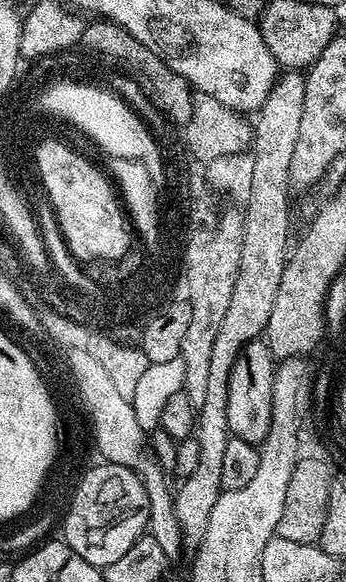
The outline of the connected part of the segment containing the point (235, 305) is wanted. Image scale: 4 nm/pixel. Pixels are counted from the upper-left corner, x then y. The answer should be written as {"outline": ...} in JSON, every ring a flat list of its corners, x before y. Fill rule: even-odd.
{"outline":[[286,69,278,73,267,100,263,100,261,109,256,111,251,126,251,154,254,154,253,167,249,170,249,199,243,205,243,252,239,255,239,272,235,276,235,292,231,292,231,305,223,316,223,325,215,335,215,345,211,351,211,364,207,379,207,393,203,404,195,414,195,437,199,444,199,464,195,472,180,479,181,487,173,494,175,519,181,529,181,544,186,551,196,552,201,546,203,532,207,532,207,523,211,521,211,512,215,500,221,495,223,480,223,455,231,437,227,424,227,384,231,380,231,368,239,352,248,342,260,339,265,333,267,320,271,320,271,307,275,304,275,295,279,292,279,280,283,277,283,268,287,251,291,246,289,238,289,190,291,191,291,156,295,156,295,144,299,140,299,123,303,117,303,96,305,95,305,74,300,70]]}

